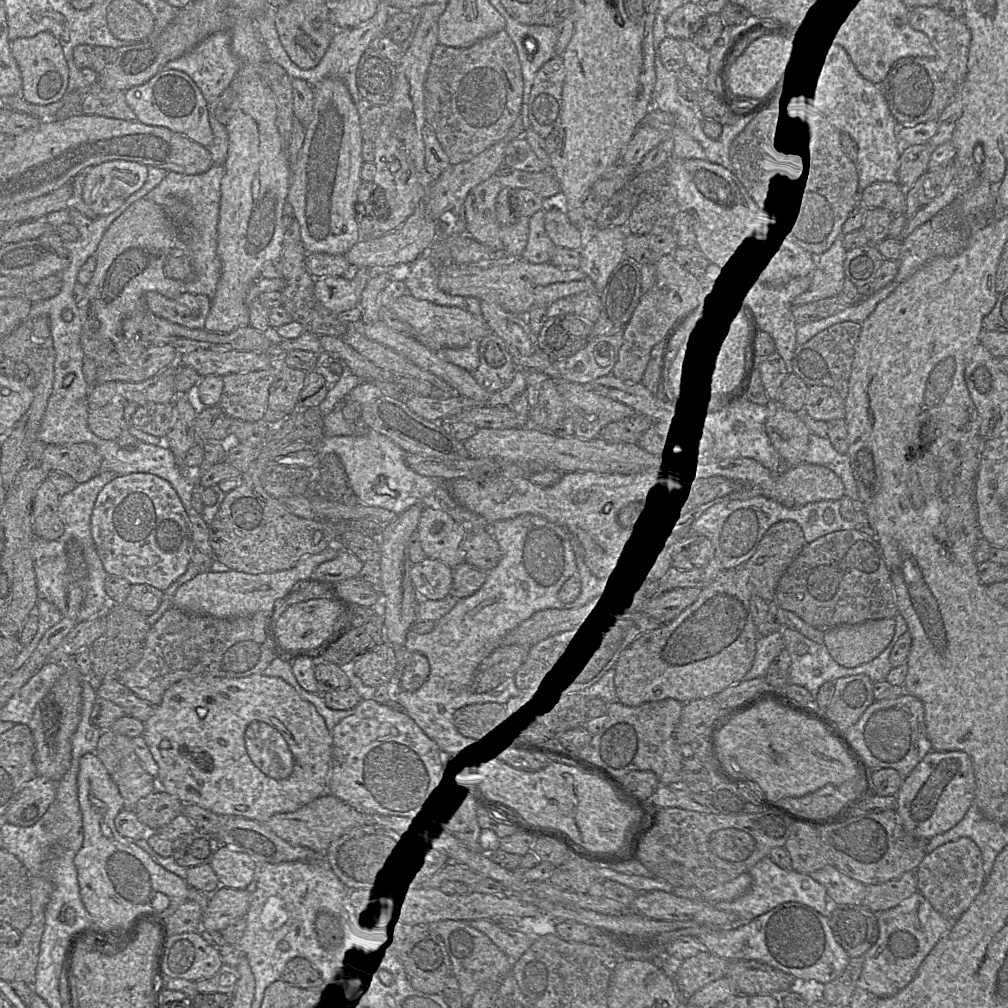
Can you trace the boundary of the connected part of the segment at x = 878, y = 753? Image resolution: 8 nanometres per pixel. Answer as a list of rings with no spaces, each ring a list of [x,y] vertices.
[[[909,693],[894,699],[875,700],[846,735],[870,774],[875,769],[893,768],[906,778],[933,749],[927,736],[924,705]]]

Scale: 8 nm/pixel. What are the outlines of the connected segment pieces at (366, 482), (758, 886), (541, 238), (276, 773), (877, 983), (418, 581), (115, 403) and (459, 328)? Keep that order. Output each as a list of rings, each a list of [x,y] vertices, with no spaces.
[[[362,428],[354,435],[324,438],[318,444],[319,461],[331,453],[339,456],[354,494],[360,503],[368,507],[377,507],[400,515],[416,504],[433,504],[432,498],[435,490],[442,483],[438,479],[422,476],[409,468],[405,462],[407,453],[389,437],[374,430]]]
[[[769,856],[757,862],[748,873],[752,878],[752,884],[746,893],[732,901],[714,903],[716,909],[736,916],[737,924],[747,924],[786,902],[799,902],[811,907],[827,918],[830,916],[826,910],[827,890],[822,884],[811,878],[809,874],[800,873],[793,869],[782,869]]]
[[[541,209],[529,218],[528,242],[521,255],[521,259],[529,263],[551,263],[557,248],[545,230],[546,212]]]
[[[263,674],[243,678],[200,675],[179,681],[165,691],[161,703],[154,707],[152,716],[144,722],[142,737],[159,767],[156,777],[158,788],[178,798],[183,804],[196,804],[221,816],[242,817],[265,823],[276,814],[294,812],[328,792],[333,747],[332,733],[327,729],[323,717],[314,705],[303,700],[291,685],[279,677]]]
[[[918,890],[897,906],[874,913],[877,916],[879,936],[863,955],[863,968],[856,987],[878,998],[888,997],[899,992],[915,977],[922,961],[956,920],[940,914]]]
[[[426,557],[411,566],[411,580],[420,599],[441,600],[450,595],[453,571],[446,564]]]
[[[116,396],[106,406],[88,412],[88,427],[99,438],[116,440],[126,428],[125,404],[126,400]]]
[[[410,294],[399,297],[391,310],[413,328],[414,336],[421,344],[433,351],[463,348],[472,340],[483,339],[493,333],[482,315],[474,315],[457,307],[440,306],[418,300]]]

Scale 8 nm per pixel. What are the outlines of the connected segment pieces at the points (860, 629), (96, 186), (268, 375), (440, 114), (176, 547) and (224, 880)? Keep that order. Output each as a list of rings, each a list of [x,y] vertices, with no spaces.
[[[895,619],[870,620],[857,625],[839,625],[824,632],[824,645],[831,657],[845,668],[855,668],[879,656],[890,644],[895,632]]]
[[[113,160],[85,168],[83,201],[97,216],[111,214],[144,185],[147,177],[148,167],[133,161]]]
[[[279,364],[267,370],[231,373],[223,376],[224,389],[219,406],[227,416],[247,422],[264,417],[269,391],[279,372]]]
[[[505,30],[469,48],[435,47],[424,85],[426,122],[435,130],[451,165],[469,161],[504,138],[521,111],[523,79],[515,45]]]
[[[130,473],[106,484],[97,496],[91,514],[91,536],[104,570],[131,585],[146,584],[165,591],[183,575],[196,550],[191,523],[172,485],[153,474]]]
[[[226,845],[220,846],[210,865],[220,885],[233,889],[246,889],[254,880],[257,868],[250,856]]]

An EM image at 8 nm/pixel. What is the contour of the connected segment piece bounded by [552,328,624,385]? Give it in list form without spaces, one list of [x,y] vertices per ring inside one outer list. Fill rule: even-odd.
[[[624,328],[612,335],[591,337],[585,347],[575,355],[554,361],[559,378],[578,384],[586,384],[612,374],[623,343]]]

